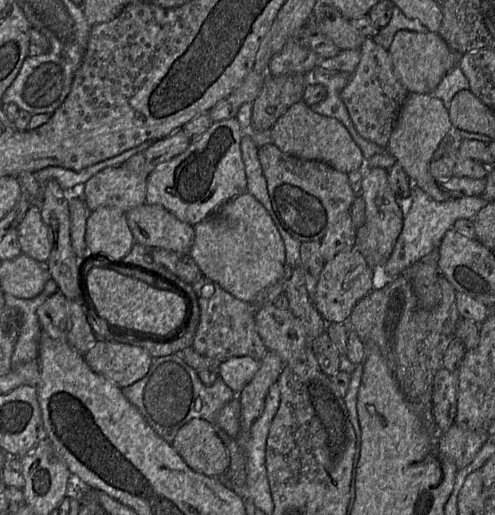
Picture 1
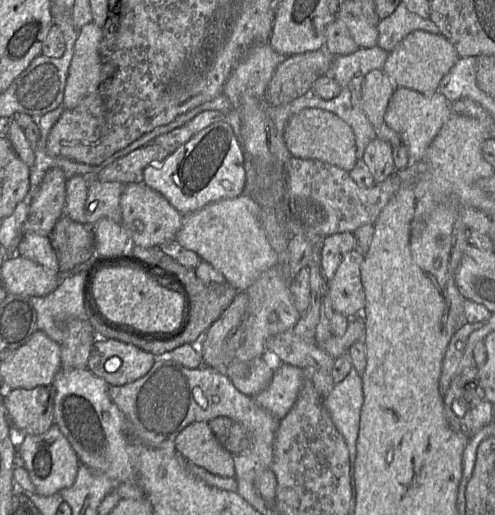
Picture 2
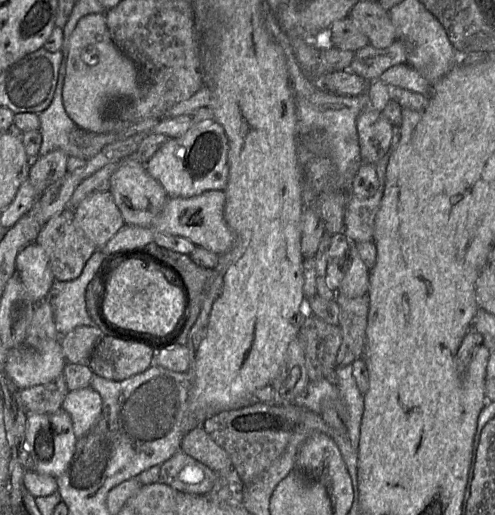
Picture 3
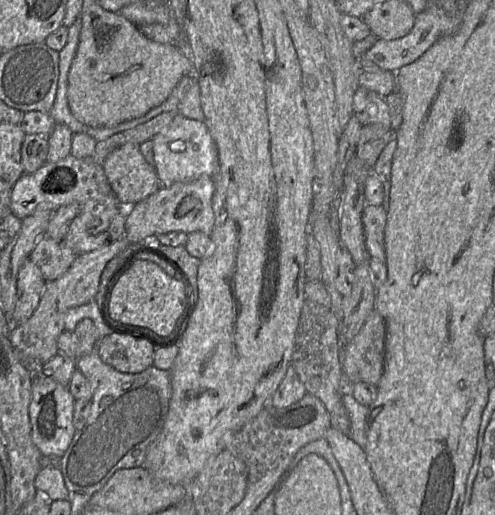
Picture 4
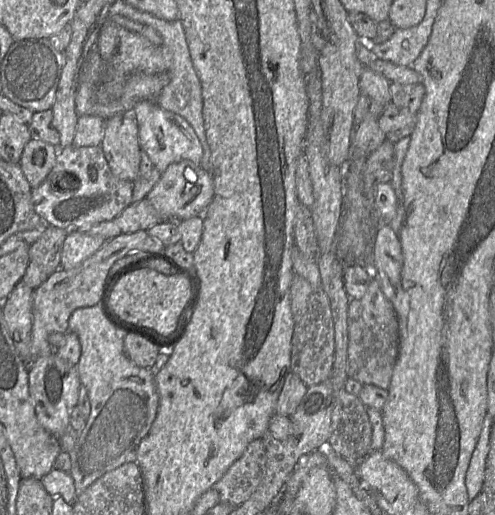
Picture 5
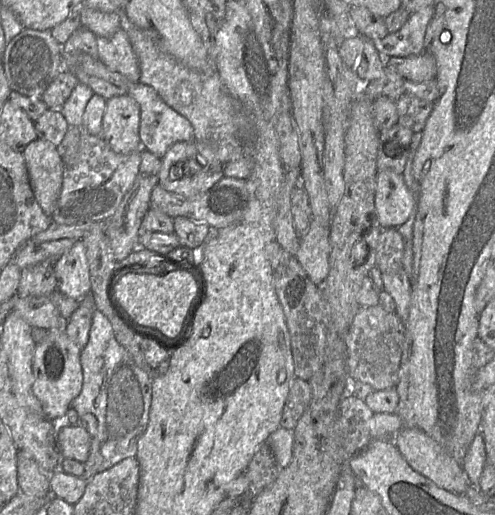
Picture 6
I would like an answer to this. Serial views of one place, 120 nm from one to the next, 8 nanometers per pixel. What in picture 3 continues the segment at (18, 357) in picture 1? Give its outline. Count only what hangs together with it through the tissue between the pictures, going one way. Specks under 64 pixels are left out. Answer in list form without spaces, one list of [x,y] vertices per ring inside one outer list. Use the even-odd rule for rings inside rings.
[[[96,250],[77,278],[67,282],[54,281],[52,284],[45,300],[51,304],[55,327],[60,336],[79,326],[95,325],[86,308],[86,290],[103,257],[104,254]]]

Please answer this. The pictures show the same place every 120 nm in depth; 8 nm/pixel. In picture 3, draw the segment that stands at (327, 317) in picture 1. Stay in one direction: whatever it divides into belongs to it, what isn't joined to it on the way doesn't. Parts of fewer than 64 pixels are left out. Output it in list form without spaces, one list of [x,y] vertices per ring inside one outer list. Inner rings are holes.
[[[350,241],[347,251],[347,269],[337,293],[355,298],[367,294],[368,289],[369,269],[361,259],[355,241]]]

